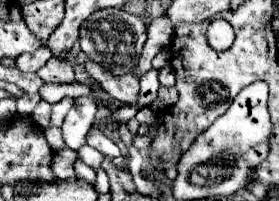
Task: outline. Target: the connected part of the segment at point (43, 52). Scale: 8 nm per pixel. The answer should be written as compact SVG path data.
M42 45L34 53L22 53L20 57L16 57L16 67L20 71L38 71L42 65L46 65L46 61L50 57L52 57L52 53L48 51L46 45Z

